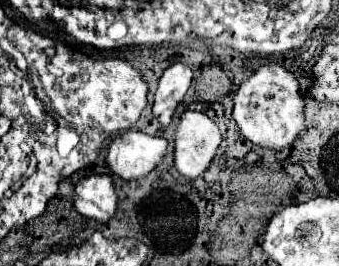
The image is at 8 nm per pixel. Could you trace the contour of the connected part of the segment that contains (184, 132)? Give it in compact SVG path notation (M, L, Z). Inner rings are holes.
M186 110L180 114L174 132L174 166L186 178L198 178L212 162L222 134L202 112Z

